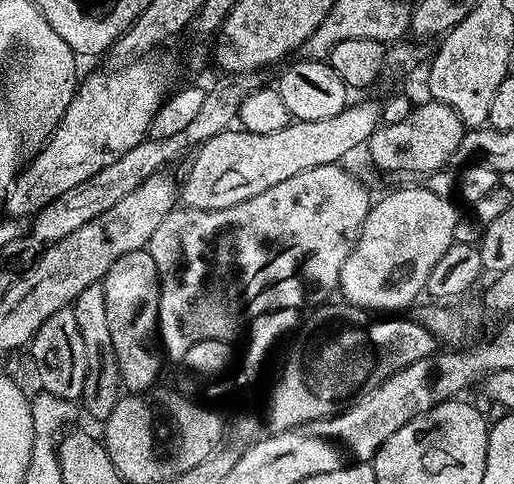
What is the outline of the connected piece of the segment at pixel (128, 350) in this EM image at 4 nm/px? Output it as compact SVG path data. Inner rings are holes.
M147 249L126 253L110 265L103 277L106 293L106 318L110 321L110 337L114 340L114 353L118 357L120 382L129 392L147 391L160 375L161 352L158 350L158 297L160 296L160 278Z

